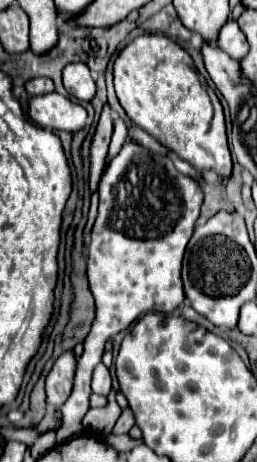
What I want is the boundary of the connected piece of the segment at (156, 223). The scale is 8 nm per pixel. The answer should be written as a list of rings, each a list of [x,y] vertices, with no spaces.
[[[127,141],[123,149],[119,151],[119,155],[107,167],[105,175],[101,177],[99,215],[91,229],[91,243],[87,249],[87,277],[89,277],[91,293],[95,297],[97,317],[85,339],[85,351],[77,365],[73,393],[61,405],[63,425],[57,431],[59,443],[69,441],[71,437],[77,437],[77,433],[85,431],[85,427],[81,425],[81,419],[89,411],[91,375],[93,375],[95,365],[101,361],[105,341],[117,335],[119,331],[125,331],[129,325],[133,325],[139,317],[147,313],[153,313],[153,311],[173,313],[183,303],[185,293],[183,293],[183,283],[181,283],[181,261],[183,261],[185,245],[193,233],[193,223],[199,217],[201,203],[203,203],[203,193],[191,177],[185,177],[183,173],[179,173],[173,161],[165,153],[159,153],[153,149],[147,151],[137,141]]]

